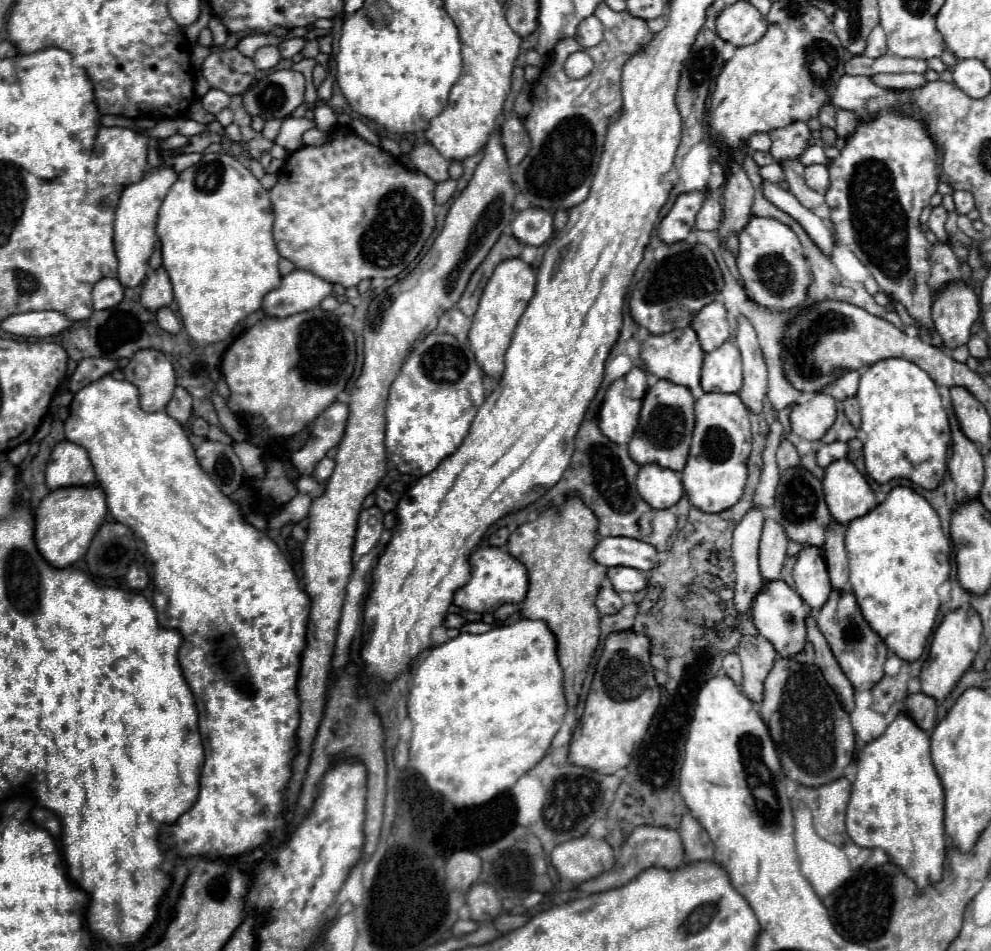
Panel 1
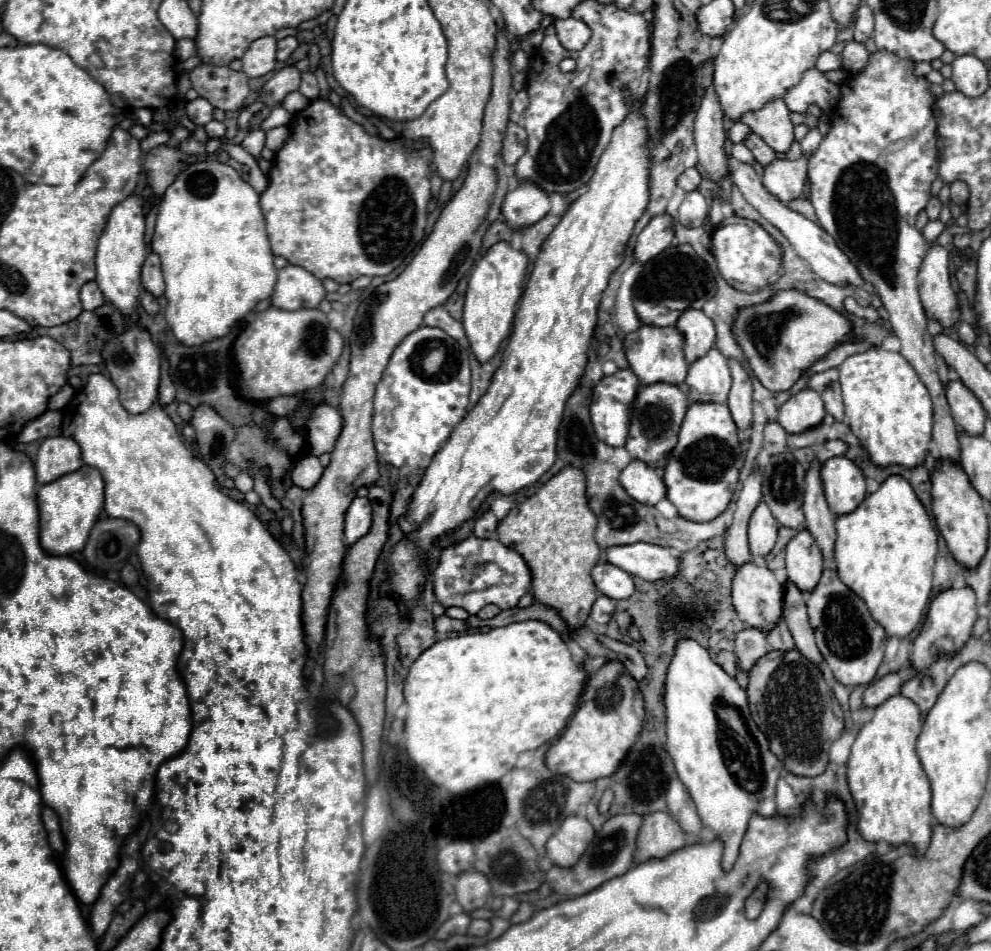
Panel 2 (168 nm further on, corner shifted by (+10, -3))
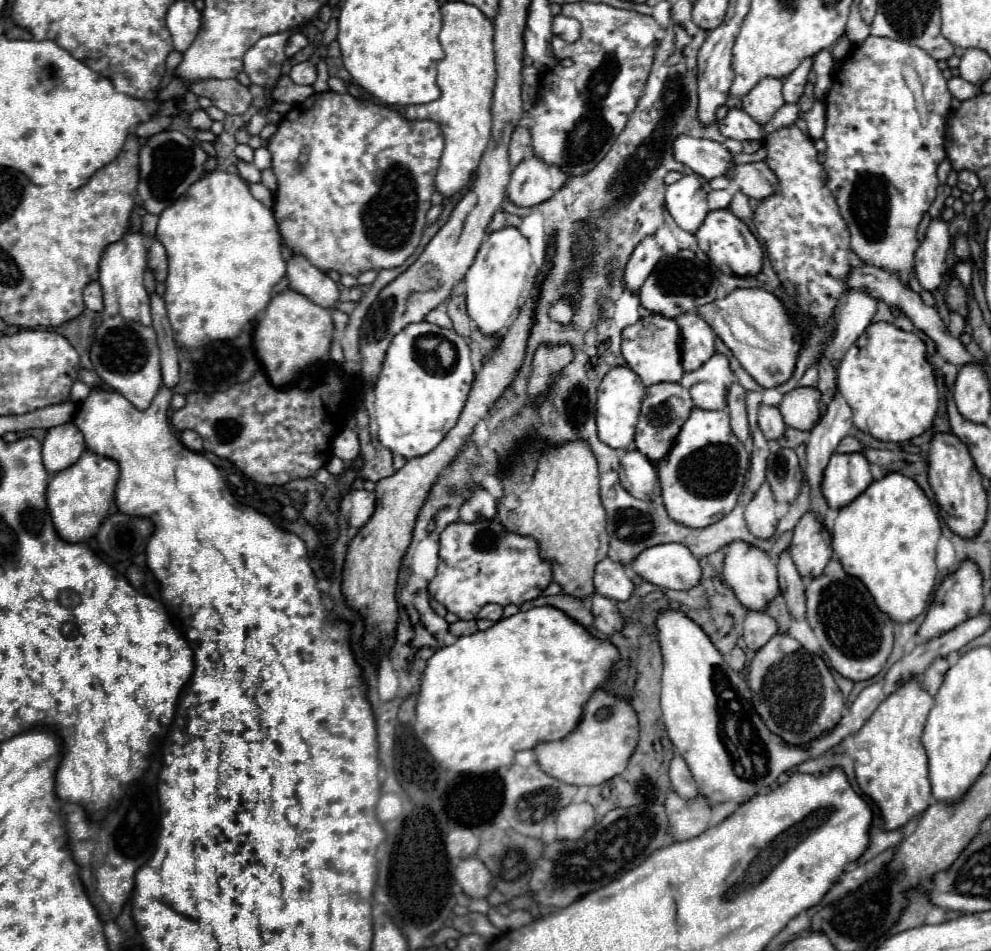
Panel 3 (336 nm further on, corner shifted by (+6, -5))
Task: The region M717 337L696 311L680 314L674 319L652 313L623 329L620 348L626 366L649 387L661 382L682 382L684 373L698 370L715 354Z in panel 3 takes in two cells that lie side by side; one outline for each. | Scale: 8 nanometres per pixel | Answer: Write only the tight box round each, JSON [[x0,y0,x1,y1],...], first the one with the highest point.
[[674,312,717,373],[620,313,684,386]]

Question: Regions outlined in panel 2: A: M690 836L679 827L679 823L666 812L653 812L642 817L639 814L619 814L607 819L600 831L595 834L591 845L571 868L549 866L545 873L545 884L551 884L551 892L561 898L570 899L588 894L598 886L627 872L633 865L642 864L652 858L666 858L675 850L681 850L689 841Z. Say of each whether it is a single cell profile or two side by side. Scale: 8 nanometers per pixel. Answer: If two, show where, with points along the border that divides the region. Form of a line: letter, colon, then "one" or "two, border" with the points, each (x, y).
A: two, border (643, 817), (634, 843), (632, 860), (634, 864)

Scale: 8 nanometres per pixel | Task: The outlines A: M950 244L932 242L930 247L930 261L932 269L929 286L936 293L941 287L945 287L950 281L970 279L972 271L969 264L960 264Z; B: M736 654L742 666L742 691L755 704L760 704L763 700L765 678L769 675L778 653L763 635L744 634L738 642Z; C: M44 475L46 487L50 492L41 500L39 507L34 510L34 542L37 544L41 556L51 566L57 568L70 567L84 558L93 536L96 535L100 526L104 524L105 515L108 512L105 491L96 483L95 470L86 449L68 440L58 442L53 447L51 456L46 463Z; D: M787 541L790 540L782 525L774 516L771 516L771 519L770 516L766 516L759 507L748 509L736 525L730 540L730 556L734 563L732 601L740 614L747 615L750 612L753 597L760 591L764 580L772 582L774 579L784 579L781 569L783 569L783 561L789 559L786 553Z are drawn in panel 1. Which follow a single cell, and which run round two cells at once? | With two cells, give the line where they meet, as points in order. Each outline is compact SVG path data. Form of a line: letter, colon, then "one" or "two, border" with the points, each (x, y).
A: one
B: one
C: two, border (95, 484), (61, 486), (50, 491)
D: two, border (766, 516), (762, 524), (757, 549), (757, 562), (763, 580)

